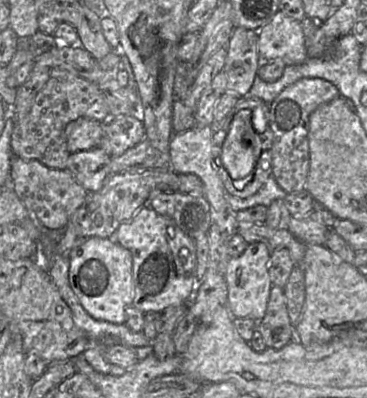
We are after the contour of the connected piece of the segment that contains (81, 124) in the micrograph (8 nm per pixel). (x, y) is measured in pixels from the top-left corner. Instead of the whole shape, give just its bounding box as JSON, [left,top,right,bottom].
[65,118,103,154]

